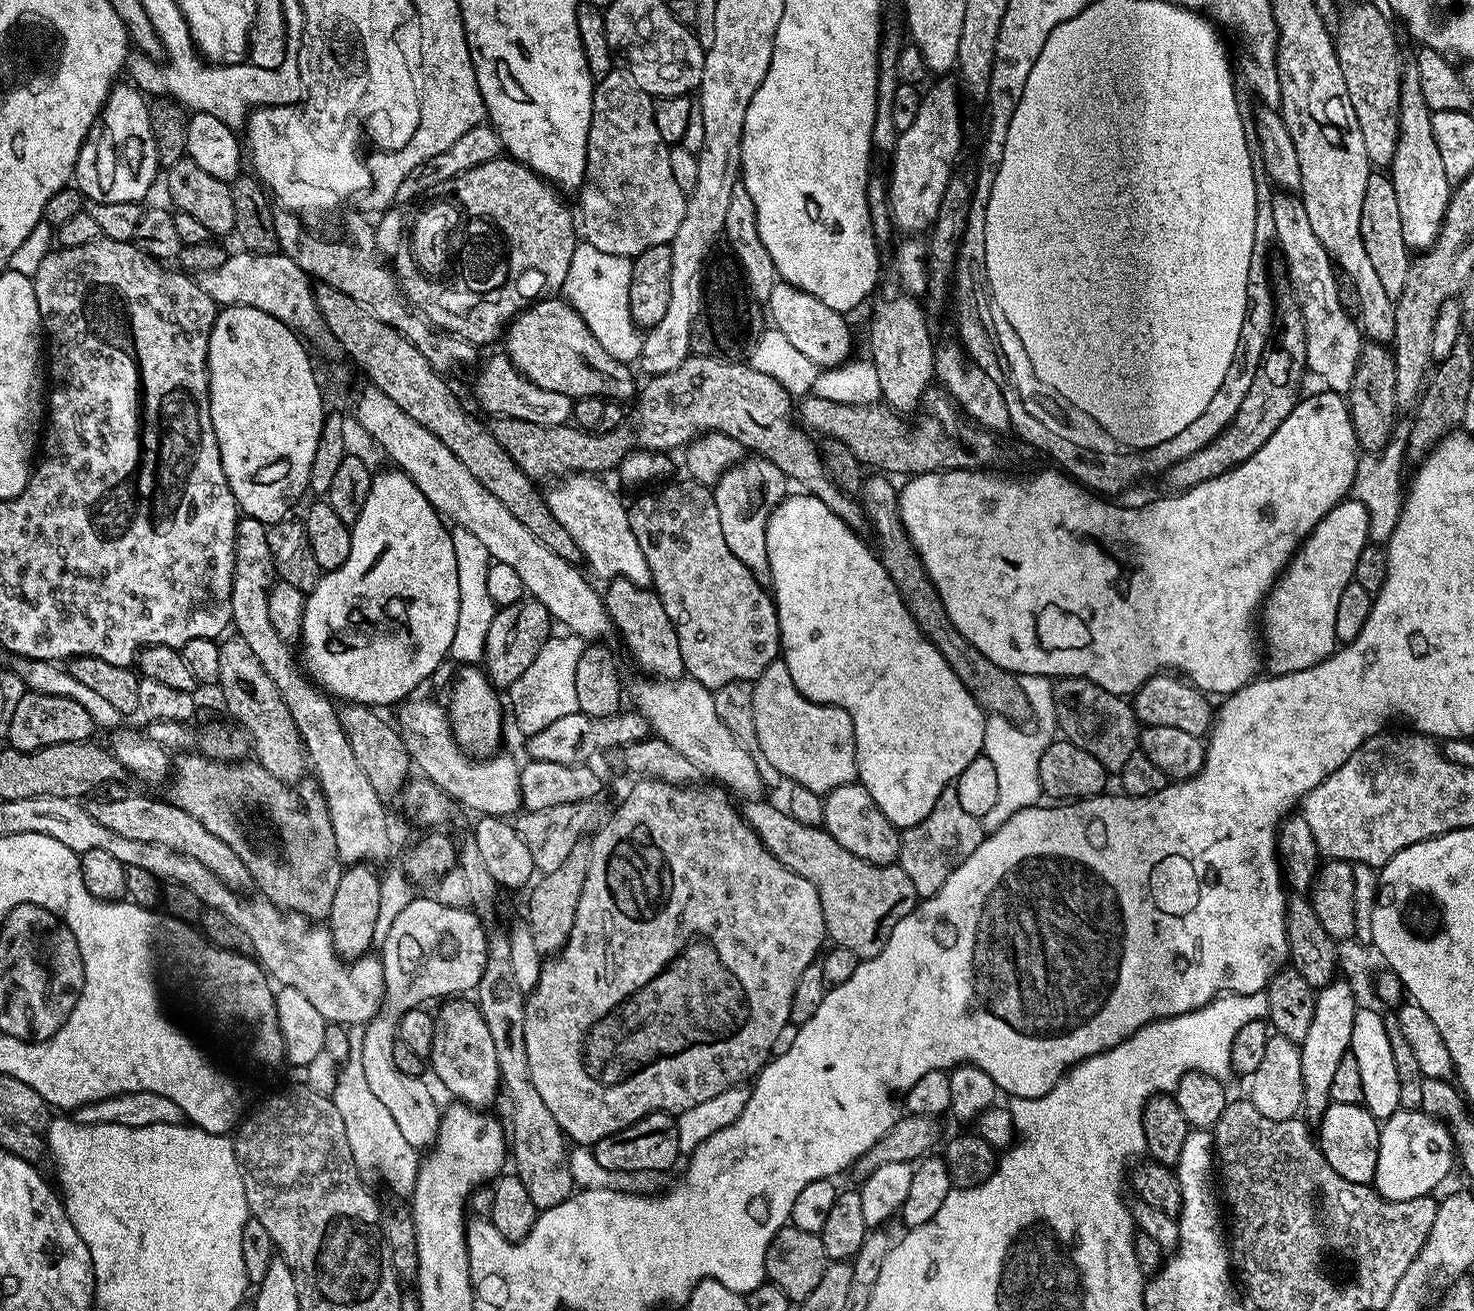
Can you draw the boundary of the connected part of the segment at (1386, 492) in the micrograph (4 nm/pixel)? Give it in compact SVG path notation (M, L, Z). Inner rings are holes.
M1404 422L1399 425L1399 434L1393 435L1392 441L1383 454L1361 455L1356 467L1356 477L1352 483L1351 495L1362 506L1368 508L1370 514L1370 530L1368 538L1377 546L1387 545L1389 538L1400 521L1400 511L1404 508L1404 497L1406 495L1406 476L1404 480L1405 437L1411 432L1411 423Z

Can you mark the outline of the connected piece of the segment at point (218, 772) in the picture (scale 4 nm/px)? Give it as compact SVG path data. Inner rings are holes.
M188 750L183 754L177 755L174 760L174 775L172 780L172 796L171 803L177 804L182 810L186 810L186 814L190 814L194 818L198 818L198 822L202 822L202 826L206 826L206 830L210 830L210 834L214 834L214 838L222 838L222 842L226 842L226 846L230 846L230 850L234 850L234 854L238 854L238 858L242 858L246 870L250 870L250 878L252 884L257 888L259 895L268 900L274 906L278 906L282 912L293 912L294 914L302 914L307 920L313 922L327 921L330 914L330 906L334 902L334 890L338 890L338 882L342 865L340 855L336 849L334 842L334 826L332 825L332 815L328 813L328 803L324 801L324 793L320 790L320 785L315 779L304 778L296 783L288 783L278 778L274 778L270 774L270 770L266 770L255 762L229 762L226 760L213 760L196 750Z

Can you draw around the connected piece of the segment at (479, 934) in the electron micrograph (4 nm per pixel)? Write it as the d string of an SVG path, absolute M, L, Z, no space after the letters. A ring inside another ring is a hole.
M414 898L406 910L394 918L379 948L384 971L384 1001L373 1020L362 1028L362 1070L374 1098L390 1110L402 1138L417 1150L427 1150L436 1141L442 1108L436 1105L427 1079L398 1070L394 1062L394 1046L398 1043L396 1026L402 1014L427 1005L427 1000L456 998L475 989L486 967L488 933L468 908L442 906L434 898Z

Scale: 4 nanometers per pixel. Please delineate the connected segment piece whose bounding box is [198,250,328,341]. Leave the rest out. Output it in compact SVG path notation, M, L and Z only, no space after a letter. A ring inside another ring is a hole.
M240 250L237 253L237 256L229 254L226 262L222 262L217 269L199 273L198 282L202 290L210 294L216 305L254 306L254 310L262 310L262 314L278 318L278 322L309 341L328 336L328 327L316 305L313 281L298 265L279 251L254 254Z

